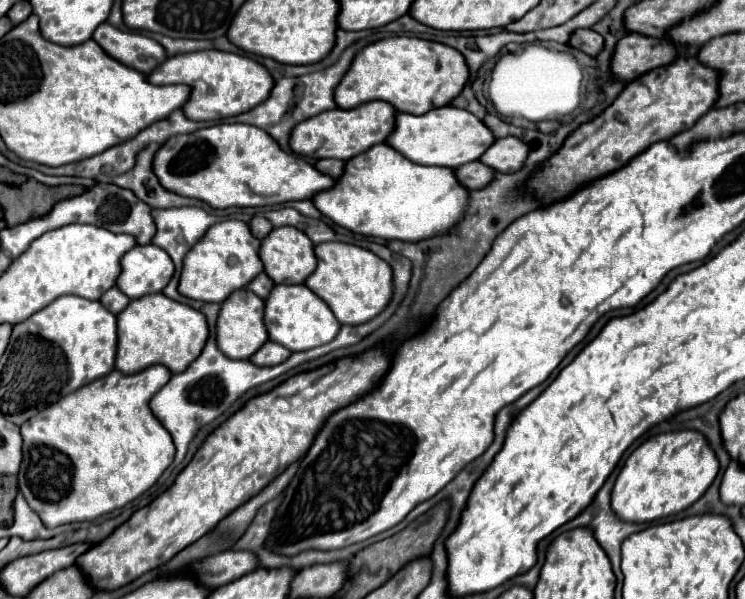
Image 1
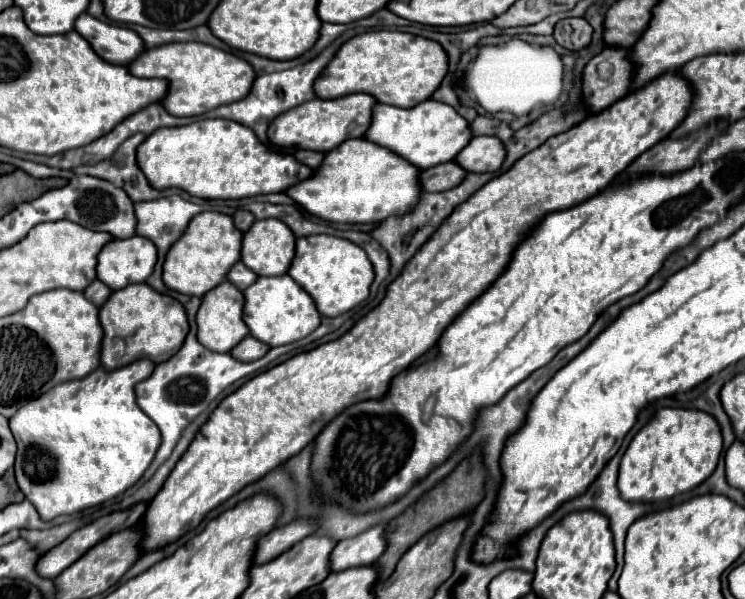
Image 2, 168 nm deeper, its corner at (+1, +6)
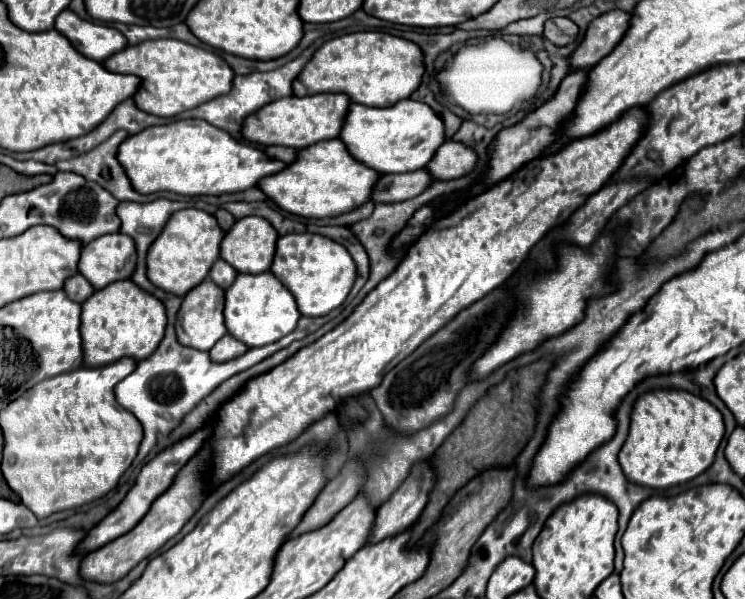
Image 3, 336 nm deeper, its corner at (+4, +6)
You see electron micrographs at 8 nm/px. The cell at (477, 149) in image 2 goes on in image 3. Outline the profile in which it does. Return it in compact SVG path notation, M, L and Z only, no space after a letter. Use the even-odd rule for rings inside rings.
M447 140L437 152L435 158L427 164L435 180L461 178L477 166L477 152L461 142Z

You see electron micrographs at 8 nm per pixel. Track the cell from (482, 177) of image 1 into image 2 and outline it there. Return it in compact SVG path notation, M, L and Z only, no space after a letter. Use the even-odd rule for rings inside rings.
M446 162L446 164L438 164L434 168L422 170L418 180L420 180L422 192L446 192L446 190L458 186L466 174L468 172L462 170L456 162Z

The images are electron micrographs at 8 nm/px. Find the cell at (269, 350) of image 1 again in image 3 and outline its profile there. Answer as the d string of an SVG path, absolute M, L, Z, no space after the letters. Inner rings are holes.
M227 334L225 338L221 338L221 340L209 350L209 354L211 354L211 358L213 358L215 362L227 362L227 360L231 360L231 358L239 358L239 356L245 354L247 350L249 350L247 344L235 340L233 336Z

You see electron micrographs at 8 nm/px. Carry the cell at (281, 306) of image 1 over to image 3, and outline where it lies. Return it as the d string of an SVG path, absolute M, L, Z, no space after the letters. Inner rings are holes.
M271 272L263 274L239 274L231 288L225 292L225 322L233 338L245 342L249 348L265 346L281 340L297 328L301 312L293 294Z

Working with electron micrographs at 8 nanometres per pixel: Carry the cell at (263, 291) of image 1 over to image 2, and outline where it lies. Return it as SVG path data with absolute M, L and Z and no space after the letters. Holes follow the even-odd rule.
M236 262L236 266L230 270L228 274L228 282L232 282L238 290L246 290L250 286L250 282L254 282L258 276L246 268L242 262Z

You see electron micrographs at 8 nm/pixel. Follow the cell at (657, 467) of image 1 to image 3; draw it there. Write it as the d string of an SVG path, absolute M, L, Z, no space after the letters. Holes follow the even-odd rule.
M683 390L643 394L631 412L629 436L619 452L619 464L629 482L665 490L703 474L723 440L723 416L707 400Z

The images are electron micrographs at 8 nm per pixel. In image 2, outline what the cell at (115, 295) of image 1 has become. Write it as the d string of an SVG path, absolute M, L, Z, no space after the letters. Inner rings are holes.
M96 280L96 282L92 282L92 284L84 290L84 296L86 296L90 302L94 302L96 306L102 306L102 304L106 302L106 298L110 296L110 288L108 288L106 284L102 284L100 280Z

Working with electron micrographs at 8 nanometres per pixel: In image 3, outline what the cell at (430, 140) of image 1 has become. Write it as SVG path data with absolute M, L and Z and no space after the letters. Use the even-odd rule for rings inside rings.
M401 100L391 108L353 104L339 138L345 142L353 158L365 162L381 174L411 172L425 168L437 148L445 142L445 124L431 106L417 100Z

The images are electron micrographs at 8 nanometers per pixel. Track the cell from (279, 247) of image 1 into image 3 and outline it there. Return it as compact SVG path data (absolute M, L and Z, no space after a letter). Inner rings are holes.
M247 216L235 222L221 242L221 258L237 272L261 274L271 270L277 246L277 230L265 218Z

